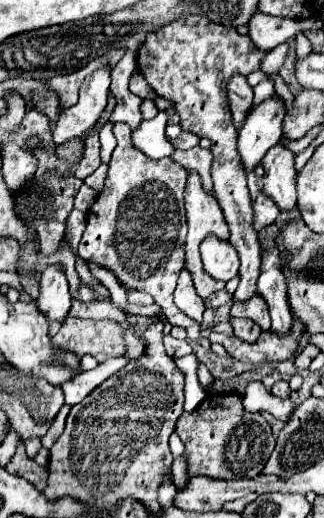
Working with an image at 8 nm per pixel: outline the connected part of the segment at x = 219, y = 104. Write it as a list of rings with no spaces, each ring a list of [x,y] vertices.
[[[188,16],[170,22],[168,26],[160,28],[158,32],[150,32],[142,48],[138,50],[138,68],[148,80],[148,84],[154,88],[154,92],[162,98],[168,98],[174,102],[176,112],[180,114],[180,126],[182,130],[194,132],[196,136],[206,136],[212,142],[212,180],[214,180],[214,196],[224,212],[226,222],[230,224],[230,242],[236,246],[238,256],[240,256],[240,284],[234,292],[236,300],[248,300],[250,296],[256,294],[256,280],[260,274],[260,242],[258,242],[258,232],[254,230],[254,208],[252,208],[252,198],[246,186],[246,172],[240,168],[240,154],[236,152],[236,140],[238,140],[238,130],[232,124],[232,112],[228,106],[228,96],[226,96],[226,86],[232,74],[242,74],[248,76],[248,72],[254,72],[260,68],[260,62],[266,58],[266,50],[254,48],[252,40],[248,34],[238,34],[234,28],[228,28],[224,24],[210,22],[202,16]]]

